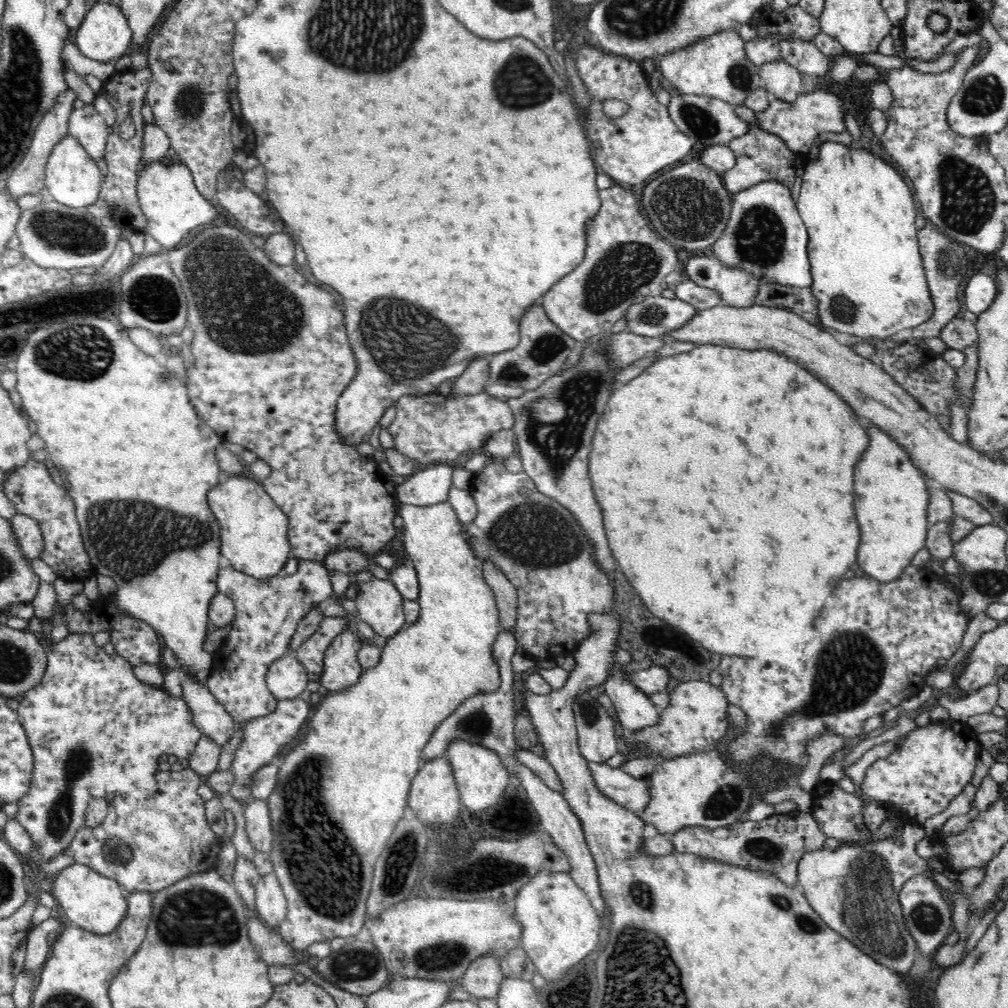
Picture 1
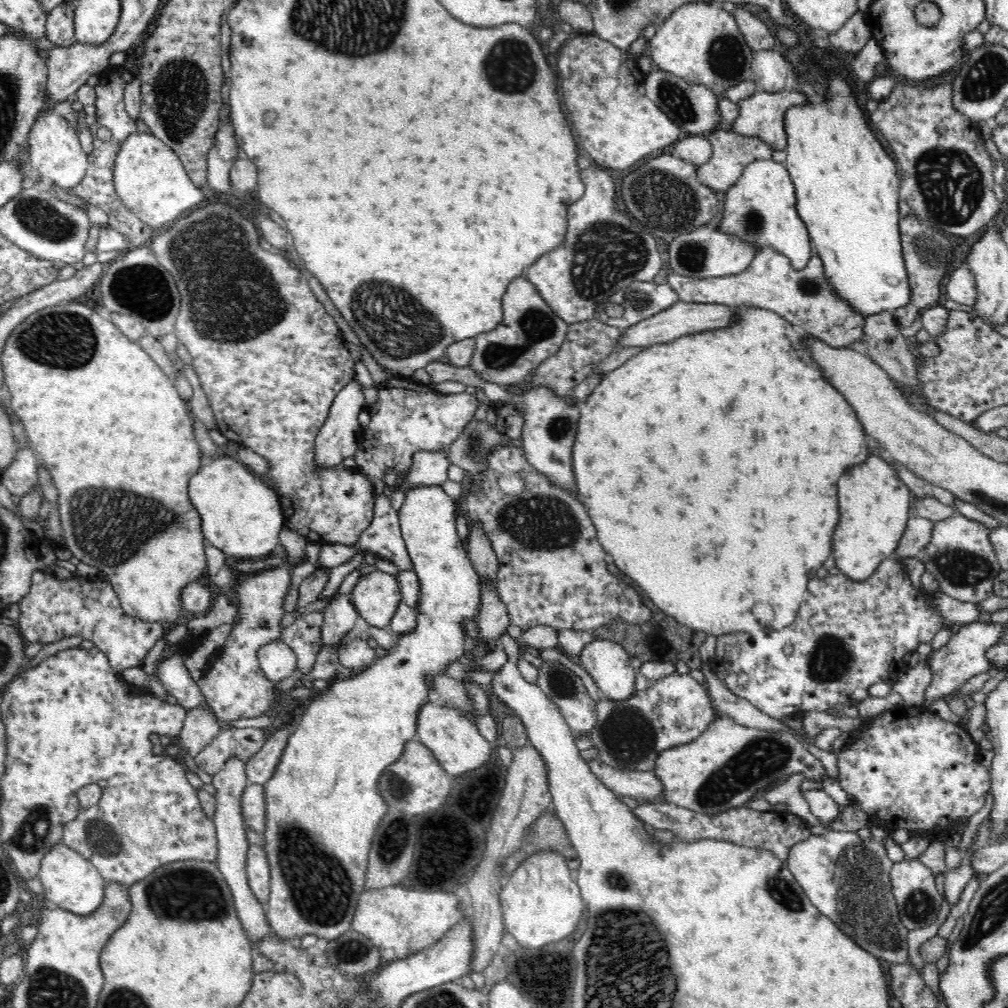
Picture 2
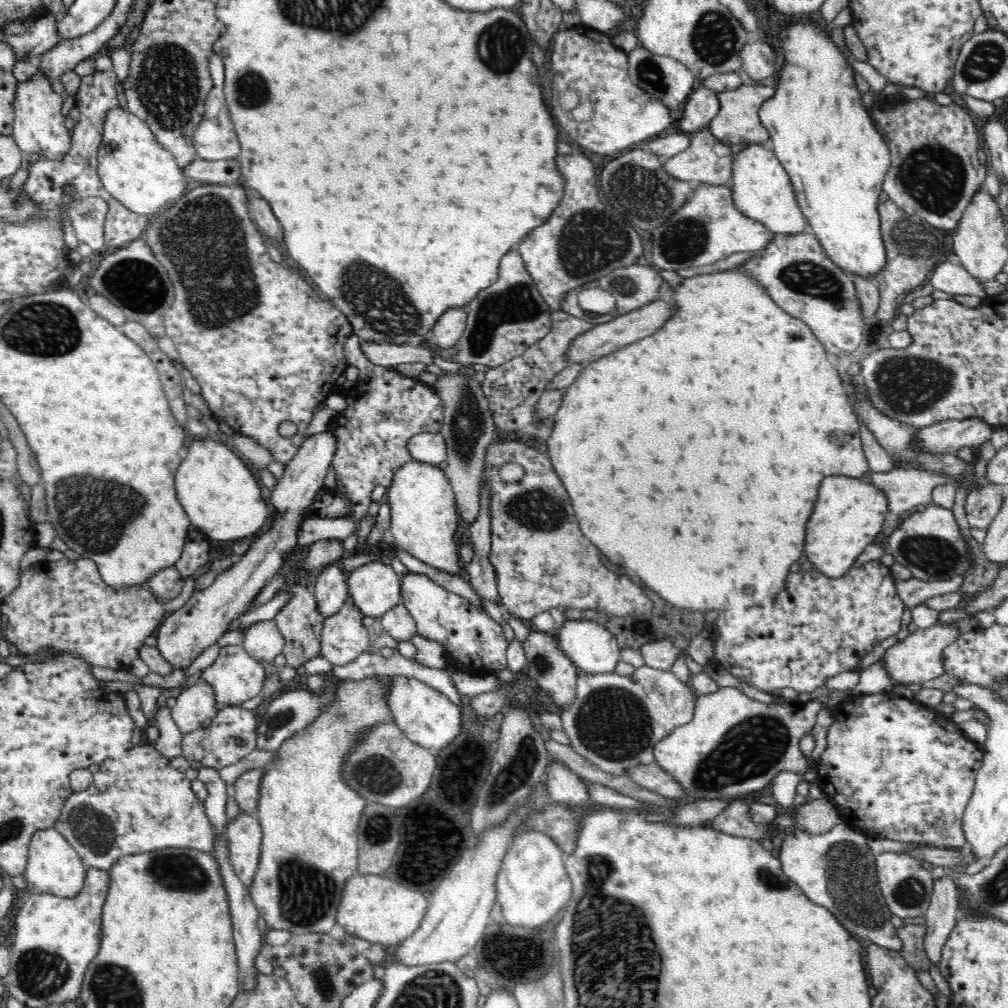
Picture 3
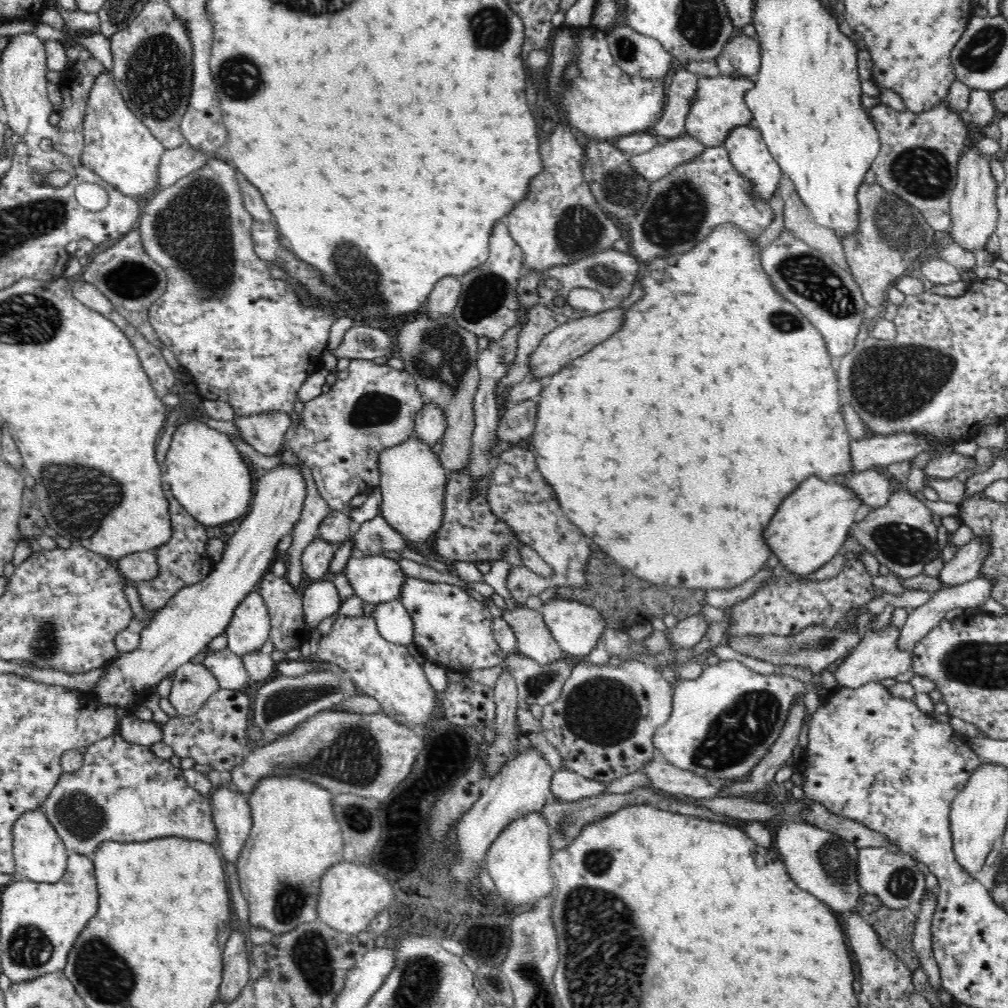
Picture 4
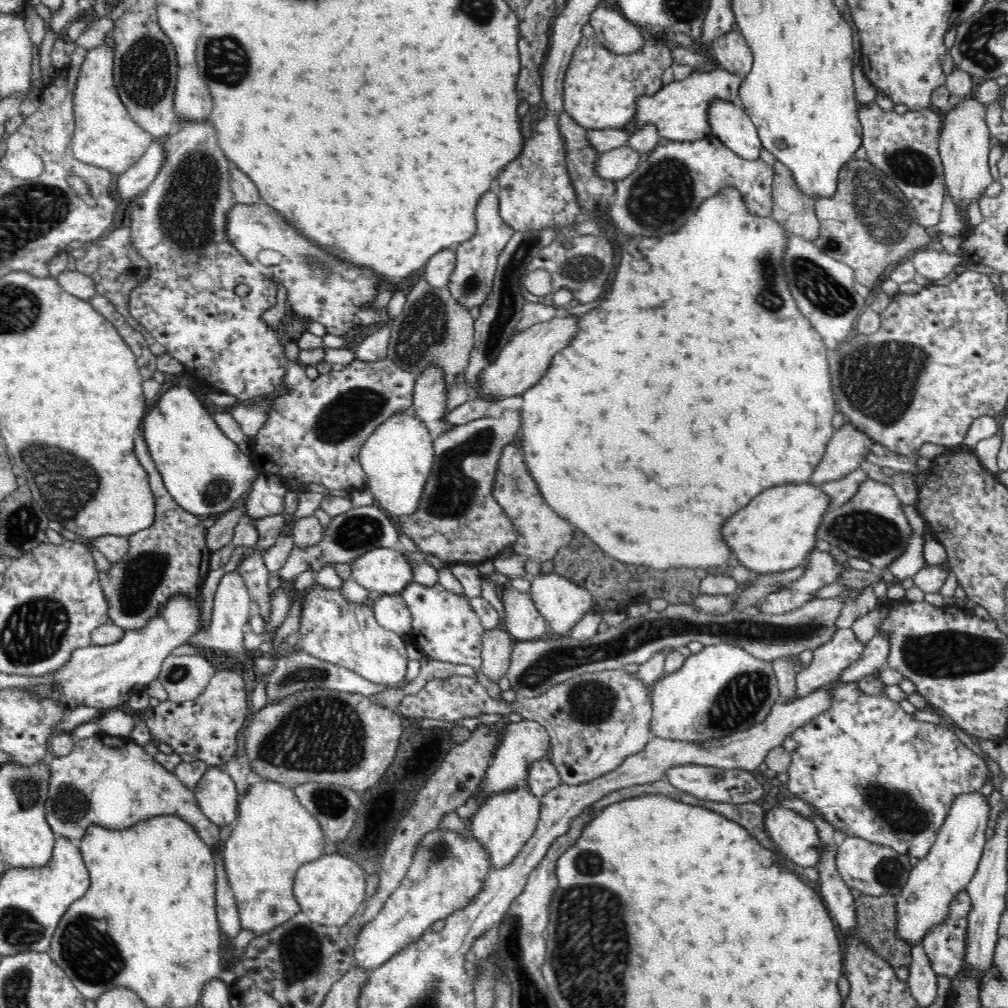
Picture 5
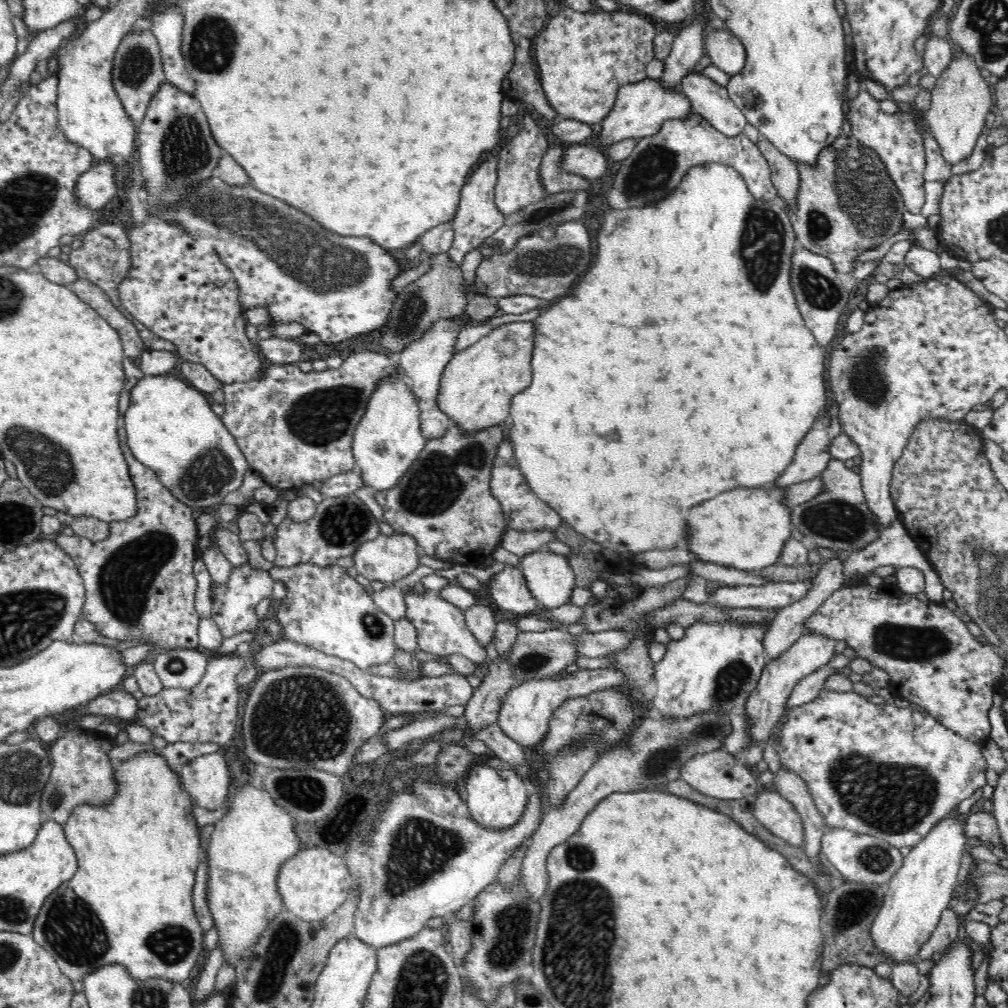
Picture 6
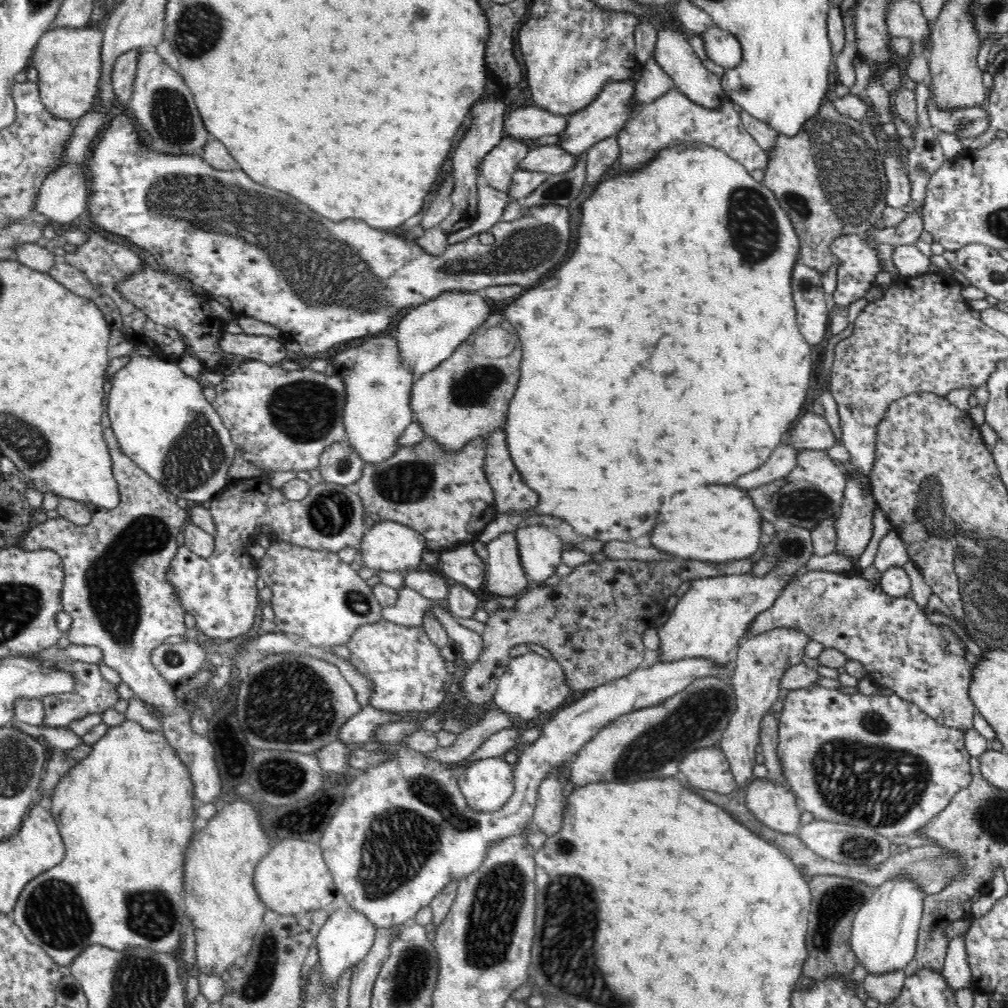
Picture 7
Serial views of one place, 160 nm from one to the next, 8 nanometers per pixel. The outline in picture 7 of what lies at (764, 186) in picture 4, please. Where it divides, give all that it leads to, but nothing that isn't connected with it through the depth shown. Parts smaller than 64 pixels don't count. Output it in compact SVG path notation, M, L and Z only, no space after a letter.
M670 26L658 28L658 40L656 40L652 57L674 81L675 88L685 94L692 102L700 104L704 108L720 108L722 106L722 98L726 96L720 84L721 77L710 72L703 65L703 62L688 43L687 34L680 33L680 31Z

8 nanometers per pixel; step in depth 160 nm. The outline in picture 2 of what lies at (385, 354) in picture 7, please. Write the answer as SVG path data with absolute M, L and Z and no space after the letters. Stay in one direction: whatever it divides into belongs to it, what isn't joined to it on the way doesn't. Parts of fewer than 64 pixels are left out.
M414 486L406 492L407 496L405 504L398 511L398 522L400 530L406 543L408 554L410 555L413 570L416 571L420 583L420 598L417 606L417 625L414 630L399 635L398 643L394 648L387 650L387 654L382 657L377 657L370 667L363 669L360 673L351 675L341 681L333 682L328 688L324 689L321 696L318 695L316 700L304 710L300 722L295 725L293 734L288 737L287 744L280 756L279 762L276 764L274 774L270 776L270 780L265 782L265 811L266 811L266 828L264 830L264 838L266 845L264 850L267 855L267 860L270 868L270 896L268 912L266 913L268 923L275 937L281 940L298 938L304 935L314 935L326 940L336 940L338 936L351 930L354 921L354 916L359 904L360 894L365 891L364 874L366 874L366 864L368 864L368 852L372 848L372 836L374 830L380 826L382 816L388 812L388 806L384 797L378 791L378 780L380 776L388 770L388 766L392 766L394 762L400 760L404 746L408 740L418 740L416 735L416 718L420 712L420 706L428 700L430 687L428 687L428 678L436 676L436 674L446 675L446 666L450 662L467 662L464 658L467 638L464 633L464 622L468 620L477 620L480 608L480 581L478 573L475 571L469 554L467 553L466 543L460 539L461 534L456 528L457 519L457 504L446 494L441 486Z

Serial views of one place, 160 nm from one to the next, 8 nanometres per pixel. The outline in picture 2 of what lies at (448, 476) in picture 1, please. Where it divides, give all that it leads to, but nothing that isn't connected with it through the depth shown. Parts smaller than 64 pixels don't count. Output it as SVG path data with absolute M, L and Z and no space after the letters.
M418 450L412 458L412 466L406 475L393 488L391 506L394 511L400 511L405 504L406 492L414 486L442 486L448 480L448 466L451 461L446 452L428 452Z

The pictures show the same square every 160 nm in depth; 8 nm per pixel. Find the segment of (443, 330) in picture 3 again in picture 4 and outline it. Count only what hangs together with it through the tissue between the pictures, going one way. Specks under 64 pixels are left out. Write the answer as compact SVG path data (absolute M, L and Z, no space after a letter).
M448 276L440 280L434 292L430 294L430 300L426 306L427 315L435 320L453 316L454 308L460 298L461 286L460 278L456 276Z

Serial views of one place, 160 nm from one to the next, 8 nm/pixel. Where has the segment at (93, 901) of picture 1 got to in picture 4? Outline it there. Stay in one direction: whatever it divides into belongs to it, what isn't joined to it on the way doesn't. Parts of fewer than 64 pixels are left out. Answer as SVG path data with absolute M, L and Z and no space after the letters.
M42 807L23 811L14 822L11 836L16 874L36 883L58 883L63 878L67 870L67 858L70 852L48 820Z

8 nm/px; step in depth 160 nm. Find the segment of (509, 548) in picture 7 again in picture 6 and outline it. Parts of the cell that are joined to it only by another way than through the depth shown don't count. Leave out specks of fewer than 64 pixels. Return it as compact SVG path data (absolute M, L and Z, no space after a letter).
M506 564L506 568L491 577L486 584L494 602L511 616L530 616L540 605L532 596L521 568Z

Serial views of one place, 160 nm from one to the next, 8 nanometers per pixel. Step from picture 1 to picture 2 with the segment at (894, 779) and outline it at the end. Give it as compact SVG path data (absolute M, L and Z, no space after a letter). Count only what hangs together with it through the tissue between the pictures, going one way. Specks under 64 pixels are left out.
M904 705L898 710L888 709L887 711L880 712L876 716L871 718L867 725L861 726L856 730L859 731L857 739L854 739L837 757L837 767L839 770L839 784L847 792L849 798L853 800L852 804L858 805L860 809L870 815L870 821L874 826L882 826L882 828L895 830L896 828L904 828L908 830L910 834L921 834L923 832L930 832L932 837L939 834L949 834L960 825L966 824L966 820L972 814L976 814L982 806L984 806L986 794L990 790L990 771L982 765L981 754L979 753L979 745L974 743L972 735L966 728L961 725L956 725L950 721L944 721L935 712L929 710L923 706L910 706Z

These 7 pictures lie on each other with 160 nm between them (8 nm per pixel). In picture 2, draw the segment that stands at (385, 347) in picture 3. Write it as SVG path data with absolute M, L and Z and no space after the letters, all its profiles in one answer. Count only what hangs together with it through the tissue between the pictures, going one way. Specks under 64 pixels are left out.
M449 362L431 363L425 370L432 377L431 385L448 381L460 382L468 387L484 391L494 406L510 405L517 408L524 419L521 448L525 450L527 461L553 484L576 496L576 480L574 480L574 470L572 470L572 448L576 442L580 423L580 403L573 404L571 400L567 400L566 395L557 396L553 390L542 386L532 388L522 396L515 396L501 385L483 380L480 374L472 368L458 368Z

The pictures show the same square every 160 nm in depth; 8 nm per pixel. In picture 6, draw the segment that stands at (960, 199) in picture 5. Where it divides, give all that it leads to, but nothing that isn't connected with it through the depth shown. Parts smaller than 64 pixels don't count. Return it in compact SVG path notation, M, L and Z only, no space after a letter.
M956 54L948 70L944 70L942 76L936 79L938 82L930 89L930 108L925 112L926 122L941 148L946 163L960 164L973 154L972 150L976 146L976 140L980 138L986 115L991 112L990 86L980 75L979 68L969 54Z

